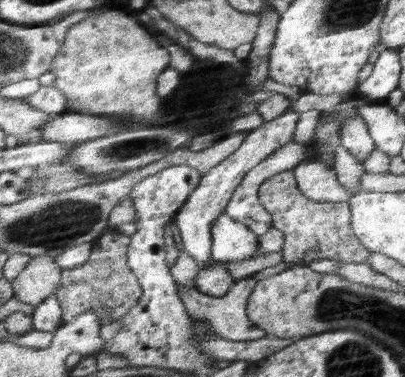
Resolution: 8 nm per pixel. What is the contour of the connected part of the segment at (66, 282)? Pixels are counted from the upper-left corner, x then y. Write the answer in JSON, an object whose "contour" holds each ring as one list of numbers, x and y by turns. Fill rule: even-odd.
{"contour":[[108,229,92,246,88,259,81,261,76,267,61,269,61,285,56,296,62,309,62,324,72,322,86,310,94,311,98,321,110,314,116,319,132,310,141,299,144,289,137,276,129,269,128,251,130,233,121,229]]}

